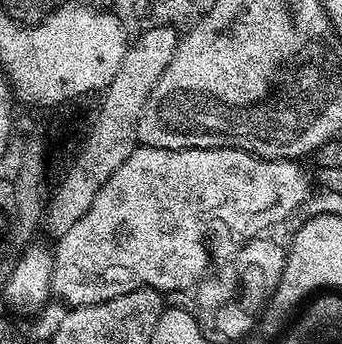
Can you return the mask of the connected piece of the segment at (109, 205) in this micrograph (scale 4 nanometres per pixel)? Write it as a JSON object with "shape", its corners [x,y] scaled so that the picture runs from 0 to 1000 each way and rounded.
{"shape":[[[401,422],[386,442],[386,453],[374,453],[374,465],[363,465],[363,477],[351,477],[351,488],[339,488],[339,500],[327,500],[327,512],[316,512],[316,535],[304,535],[304,547],[292,547],[292,558],[281,558],[281,581],[269,581],[269,605],[249,616],[246,628],[234,631],[234,640],[213,654],[199,674],[190,674],[181,689],[173,689],[167,701],[155,706],[152,735],[158,741],[158,788],[152,791],[152,843],[161,858],[170,855],[196,881],[196,892],[213,895],[222,890],[254,890],[257,884],[292,884],[304,872],[327,872],[339,860],[363,860],[374,849],[404,843],[415,831],[433,831],[442,843],[459,843],[465,849],[488,849],[485,843],[547,843],[547,849],[564,846],[576,834],[579,823],[594,808],[605,805],[617,794],[614,770],[623,767],[635,750],[646,756],[670,756],[681,750],[690,733],[702,733],[702,721],[713,721],[713,709],[725,709],[743,692],[775,683],[798,657],[822,651],[833,634],[860,634],[871,619],[871,599],[889,593],[906,578],[912,561],[912,517],[895,509],[895,494],[868,468],[851,465],[833,471],[830,465],[784,465],[781,459],[751,459],[743,448],[728,448],[722,436],[681,436],[678,430],[643,430],[640,436],[494,436],[491,430],[444,430],[442,424]]]}

